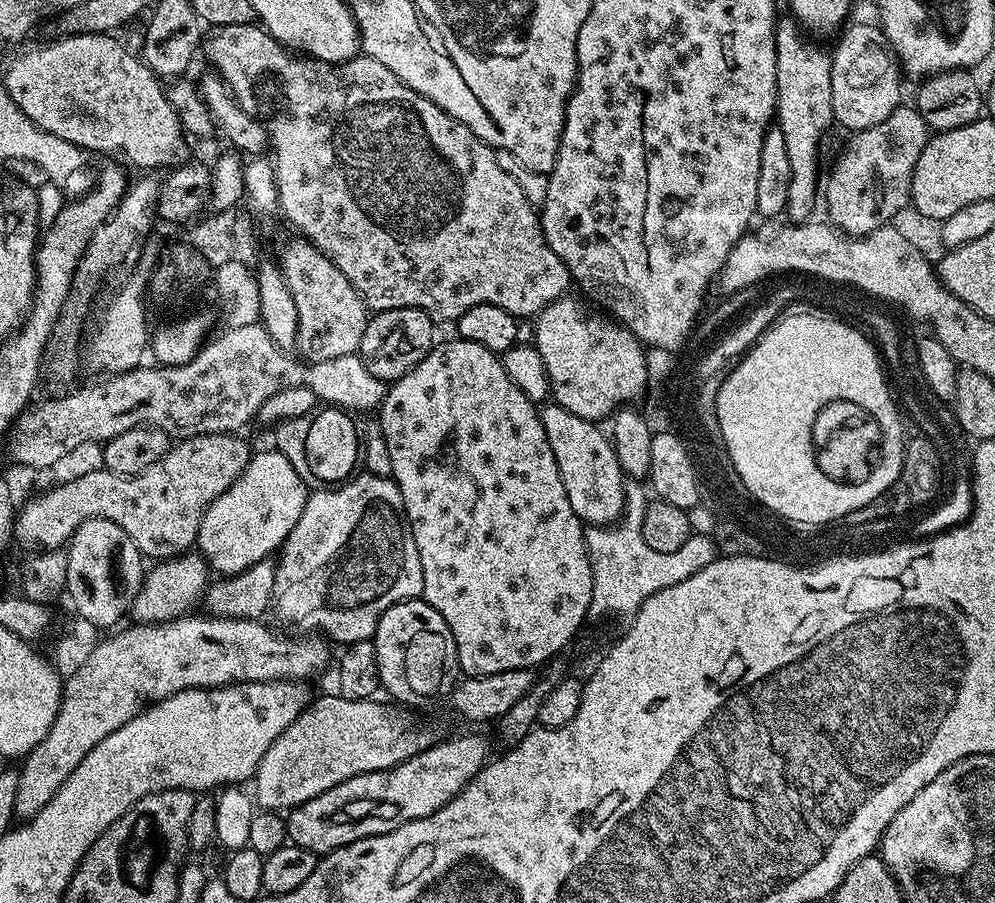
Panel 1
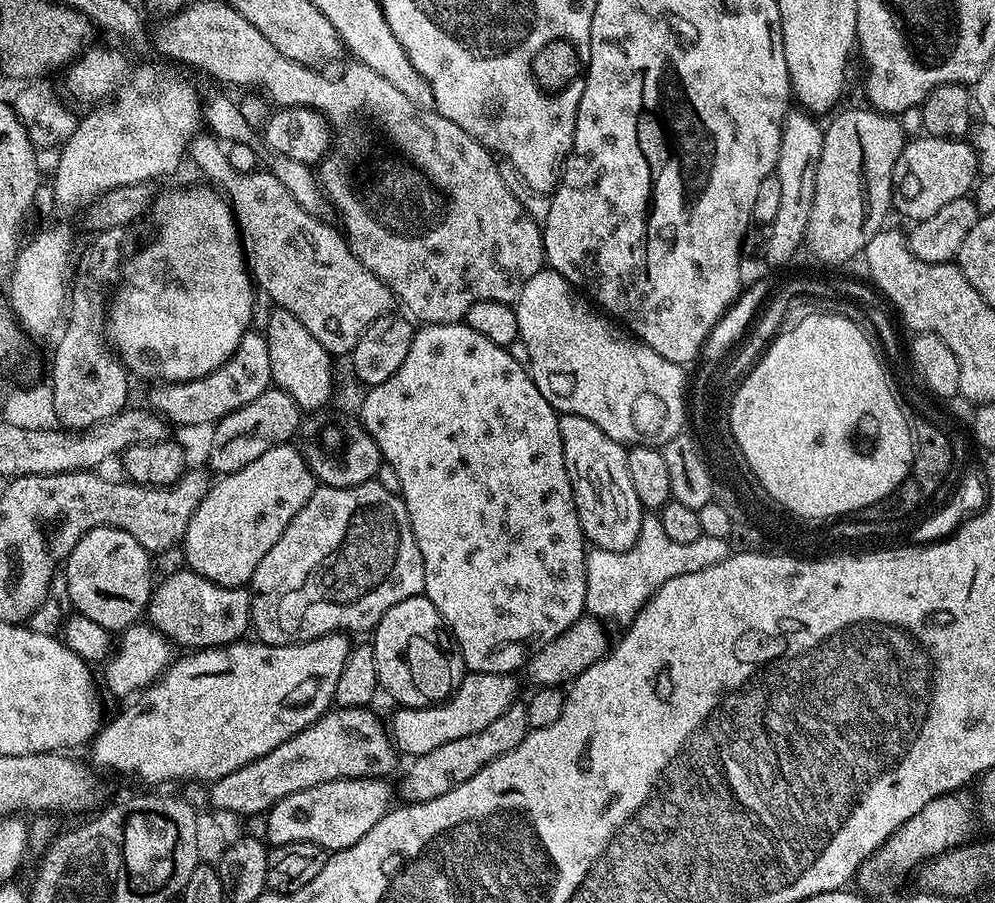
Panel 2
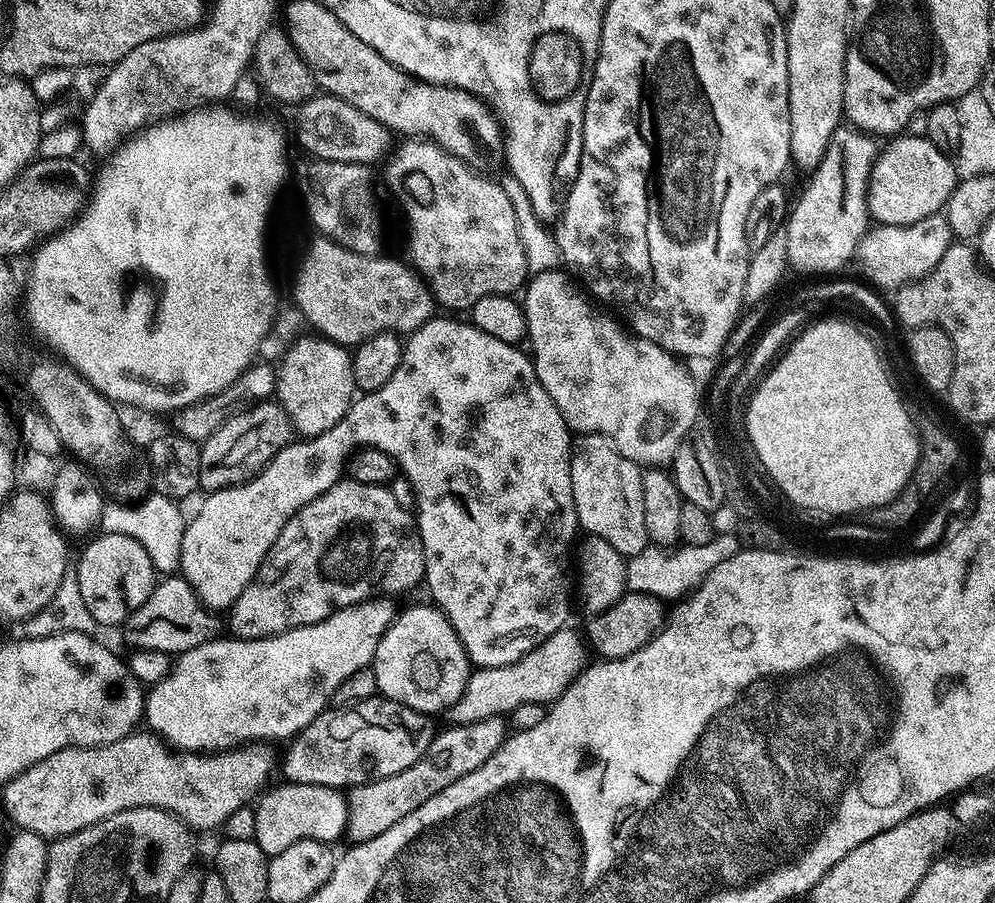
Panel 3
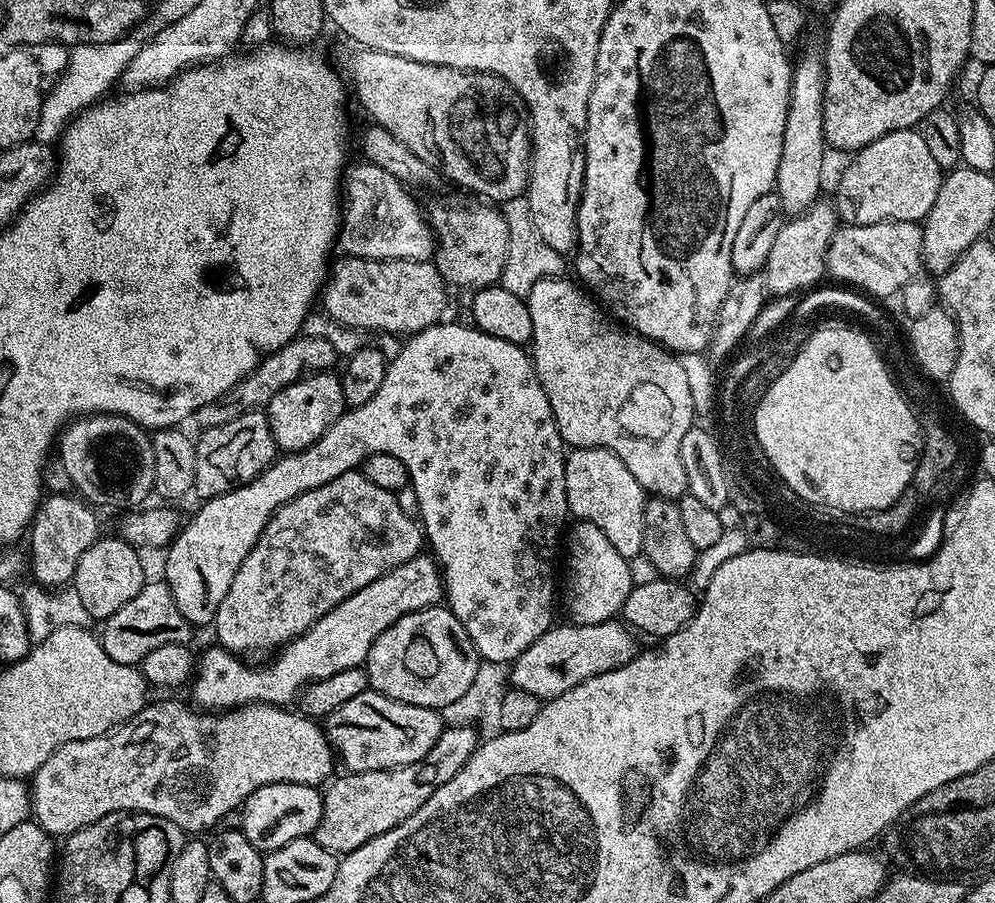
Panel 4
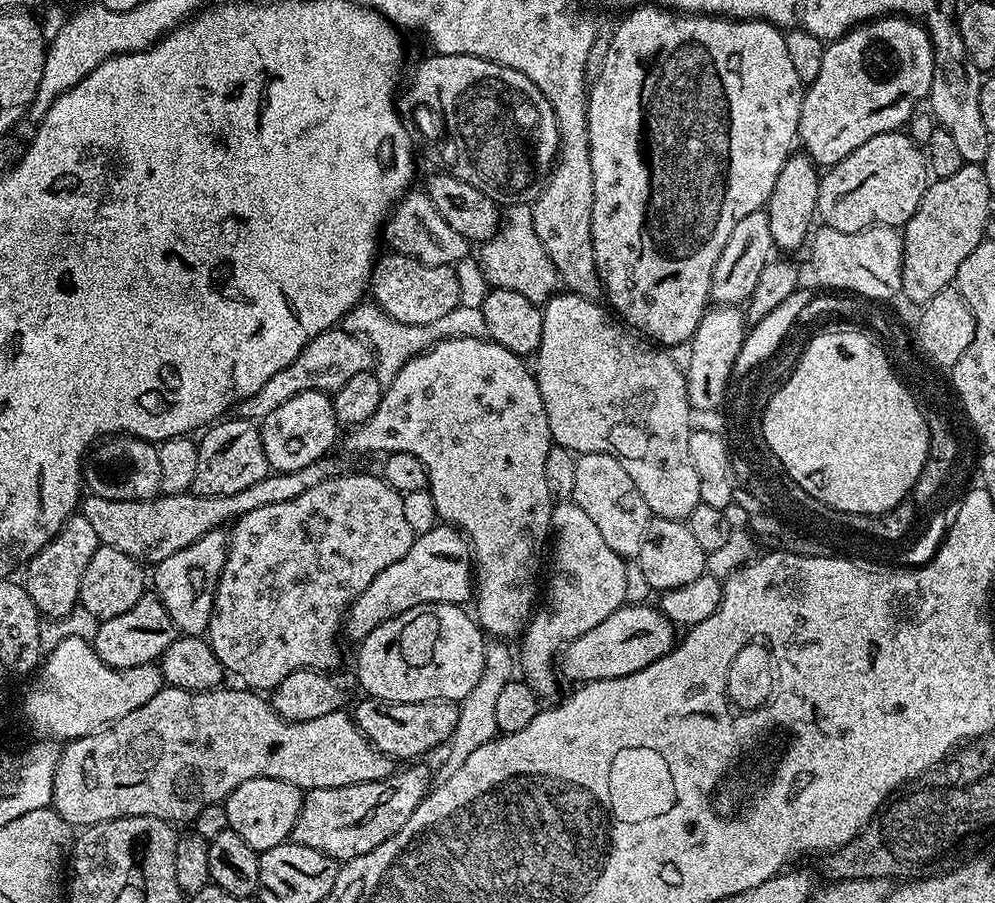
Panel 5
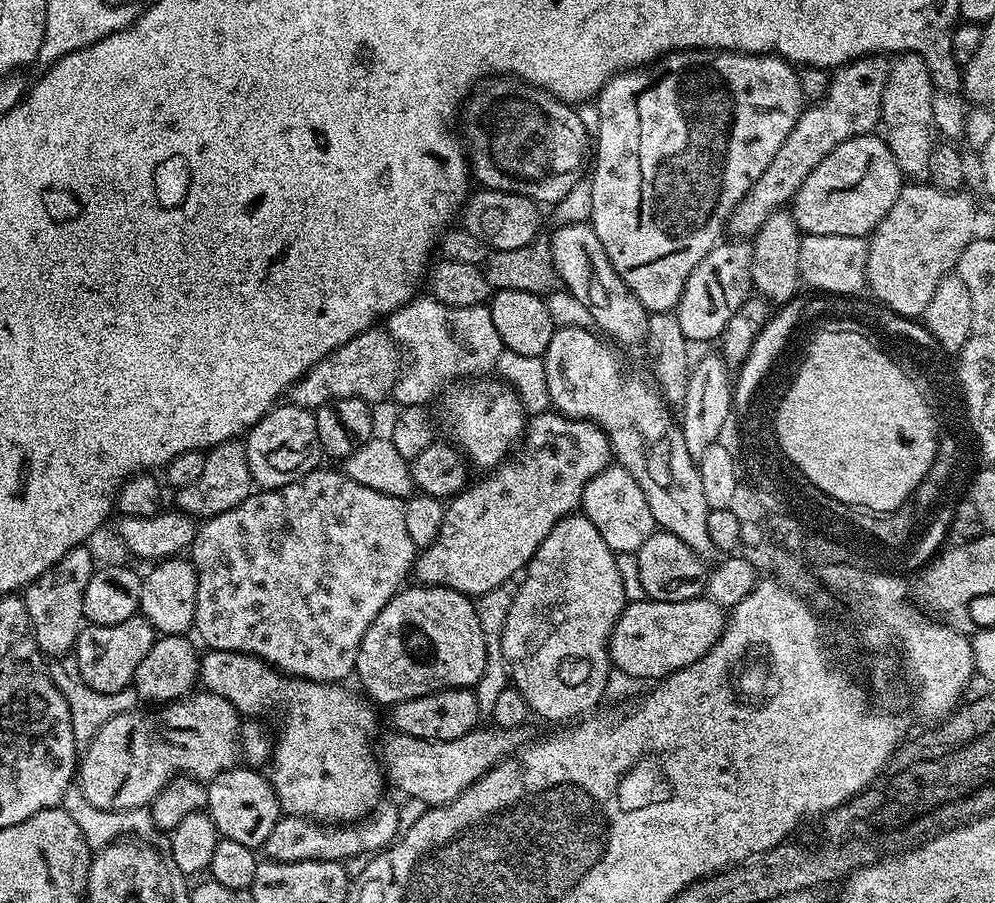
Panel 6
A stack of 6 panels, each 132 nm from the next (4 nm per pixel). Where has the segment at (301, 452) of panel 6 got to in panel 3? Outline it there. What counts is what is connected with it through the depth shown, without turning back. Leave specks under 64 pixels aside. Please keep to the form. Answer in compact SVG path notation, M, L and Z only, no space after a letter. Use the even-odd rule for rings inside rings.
M319 334L311 335L296 336L275 369L275 399L286 410L293 429L304 438L322 434L337 424L352 405L357 391L349 349Z

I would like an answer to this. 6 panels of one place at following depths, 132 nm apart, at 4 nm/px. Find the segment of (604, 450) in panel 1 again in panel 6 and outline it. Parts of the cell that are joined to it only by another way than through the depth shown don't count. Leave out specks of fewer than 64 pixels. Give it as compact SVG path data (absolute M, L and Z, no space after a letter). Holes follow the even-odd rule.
M615 462L604 468L597 476L586 482L580 495L582 515L602 534L602 542L610 546L612 552L636 552L657 531L654 514L650 514L650 502L642 494L642 486L634 482L634 474Z

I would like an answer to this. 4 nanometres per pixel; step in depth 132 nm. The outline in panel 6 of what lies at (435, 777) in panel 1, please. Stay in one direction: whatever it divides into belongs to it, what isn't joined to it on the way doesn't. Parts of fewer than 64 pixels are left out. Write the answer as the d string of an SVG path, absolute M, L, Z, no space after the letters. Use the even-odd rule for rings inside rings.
M233 766L207 781L206 787L206 811L221 837L242 842L242 846L250 846L253 850L263 849L266 838L270 838L270 830L274 830L282 815L271 779L263 771L247 766Z

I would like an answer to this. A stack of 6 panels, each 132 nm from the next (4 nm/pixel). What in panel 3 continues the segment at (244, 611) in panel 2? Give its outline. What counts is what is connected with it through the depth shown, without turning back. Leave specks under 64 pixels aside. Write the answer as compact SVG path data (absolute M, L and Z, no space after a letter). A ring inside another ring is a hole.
M173 574L153 587L150 598L146 598L146 602L142 602L142 606L138 606L138 610L130 613L124 621L122 631L133 649L149 648L179 654L217 639L216 620L212 616L215 615L205 608L196 591L184 581L183 575Z

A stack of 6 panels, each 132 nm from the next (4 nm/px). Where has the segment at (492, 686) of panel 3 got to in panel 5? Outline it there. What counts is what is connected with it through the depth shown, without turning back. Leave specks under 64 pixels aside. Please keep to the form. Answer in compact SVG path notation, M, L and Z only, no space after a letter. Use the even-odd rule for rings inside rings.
M625 603L623 608L614 610L610 618L598 622L594 630L586 630L578 638L569 642L558 660L558 668L575 682L587 682L589 680L605 680L606 678L626 678L626 674L634 674L662 658L677 643L678 628L660 613L659 607L648 608L647 603L629 604Z

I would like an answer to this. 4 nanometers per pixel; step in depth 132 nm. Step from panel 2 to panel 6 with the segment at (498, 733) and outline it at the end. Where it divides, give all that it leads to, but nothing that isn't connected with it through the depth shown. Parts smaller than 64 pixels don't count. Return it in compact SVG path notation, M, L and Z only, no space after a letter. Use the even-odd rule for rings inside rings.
M381 802L367 818L343 826L325 826L307 816L281 815L270 830L262 849L269 860L278 862L306 862L307 860L339 860L347 862L356 856L375 854L391 845L401 831L400 812L392 804Z

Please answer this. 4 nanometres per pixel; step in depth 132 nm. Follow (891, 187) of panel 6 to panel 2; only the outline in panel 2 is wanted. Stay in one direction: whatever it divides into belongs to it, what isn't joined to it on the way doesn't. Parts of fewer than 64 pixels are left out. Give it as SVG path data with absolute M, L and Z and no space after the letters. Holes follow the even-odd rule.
M920 134L917 140L909 139L892 175L892 204L908 222L925 220L942 206L968 196L978 179L977 157L967 139L939 140L936 136Z

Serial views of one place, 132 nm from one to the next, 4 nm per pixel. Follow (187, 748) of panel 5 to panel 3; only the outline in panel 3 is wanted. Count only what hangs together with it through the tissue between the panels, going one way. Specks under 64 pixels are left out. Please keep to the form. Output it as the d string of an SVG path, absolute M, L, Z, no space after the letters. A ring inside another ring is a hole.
M133 731L131 736L100 748L63 748L42 762L31 764L25 772L3 785L5 814L17 824L17 829L36 832L45 838L69 836L102 818L110 818L110 814L131 808L161 808L193 830L219 829L236 810L257 795L256 790L265 782L266 772L272 766L269 745L264 742L253 742L226 752L201 754L173 750L159 736L140 731Z

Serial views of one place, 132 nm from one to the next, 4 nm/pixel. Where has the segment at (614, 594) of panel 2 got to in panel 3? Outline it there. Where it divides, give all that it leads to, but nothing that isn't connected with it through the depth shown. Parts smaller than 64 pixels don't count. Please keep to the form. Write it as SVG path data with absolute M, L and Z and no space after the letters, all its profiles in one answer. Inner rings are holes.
M730 533L717 535L706 542L706 546L649 546L627 561L627 591L657 596L662 602L679 601L697 588L714 570L714 566L726 562L726 558L734 558L734 554L741 548L738 536Z

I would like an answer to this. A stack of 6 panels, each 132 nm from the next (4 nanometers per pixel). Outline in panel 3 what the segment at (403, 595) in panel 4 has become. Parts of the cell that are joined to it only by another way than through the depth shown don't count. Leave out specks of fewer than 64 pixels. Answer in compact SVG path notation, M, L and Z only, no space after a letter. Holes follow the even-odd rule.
M388 598L363 600L360 604L351 604L345 608L339 608L338 611L330 614L322 622L311 624L310 626L302 626L301 628L292 628L288 632L283 632L277 636L267 636L261 640L242 640L239 638L223 640L223 638L217 638L206 641L202 646L198 646L194 650L186 650L179 653L175 657L172 669L158 683L151 685L147 689L143 719L146 721L146 724L148 720L149 726L147 725L147 727L155 735L171 745L173 749L181 752L211 754L214 752L226 752L233 748L247 746L253 742L273 742L272 740L284 739L284 741L287 741L289 738L297 736L306 726L310 726L310 722L314 722L314 718L318 718L318 714L329 707L334 690L338 690L338 686L342 686L342 682L346 682L346 678L350 678L350 674L354 674L360 668L367 668L371 665L373 658L376 657L380 638L386 634L386 630L392 625L393 620L398 615L398 608L395 608L392 604L395 603Z

